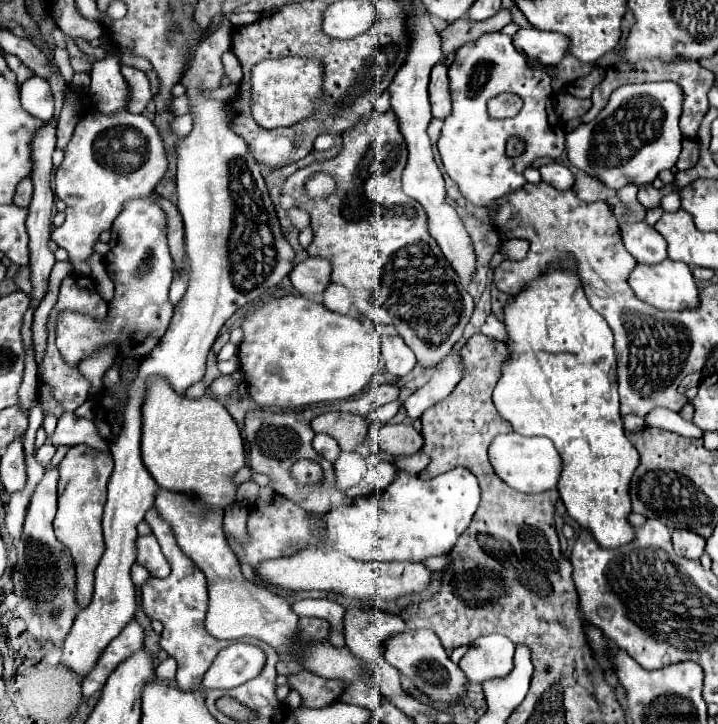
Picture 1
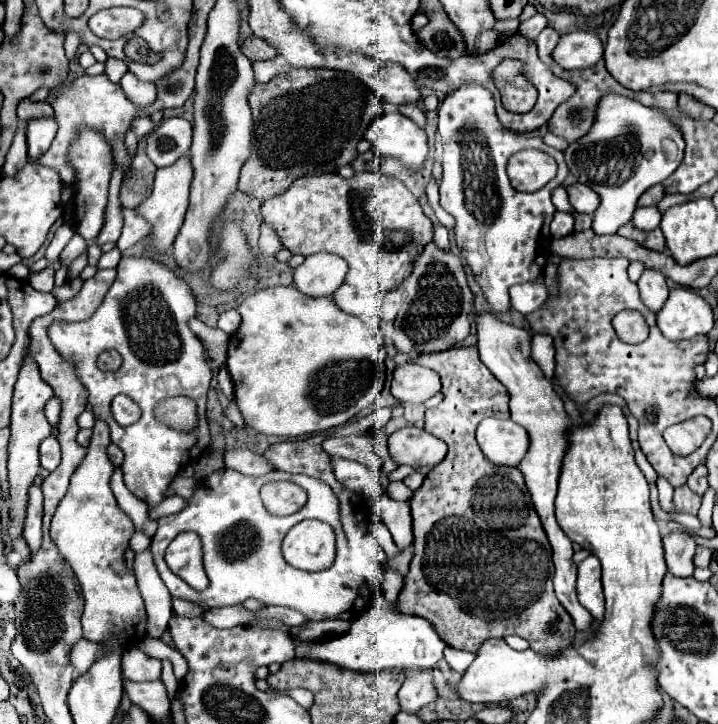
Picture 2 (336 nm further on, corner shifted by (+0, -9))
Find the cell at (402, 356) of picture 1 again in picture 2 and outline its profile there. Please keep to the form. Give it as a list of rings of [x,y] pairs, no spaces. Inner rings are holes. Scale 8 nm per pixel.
[[[407,362],[397,366],[391,380],[391,394],[401,404],[423,404],[429,396],[441,390],[439,376],[425,366]]]

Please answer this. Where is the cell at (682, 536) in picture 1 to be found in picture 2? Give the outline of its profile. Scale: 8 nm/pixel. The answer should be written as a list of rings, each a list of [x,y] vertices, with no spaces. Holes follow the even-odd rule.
[[[675,532],[675,534],[663,536],[665,560],[667,560],[667,568],[671,570],[671,574],[675,574],[675,576],[693,576],[695,548],[697,548],[697,544],[689,534]]]

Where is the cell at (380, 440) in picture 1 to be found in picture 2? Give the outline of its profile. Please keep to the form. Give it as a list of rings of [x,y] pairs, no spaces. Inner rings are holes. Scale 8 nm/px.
[[[401,428],[389,436],[389,454],[395,464],[433,468],[447,454],[447,444],[423,428]]]

